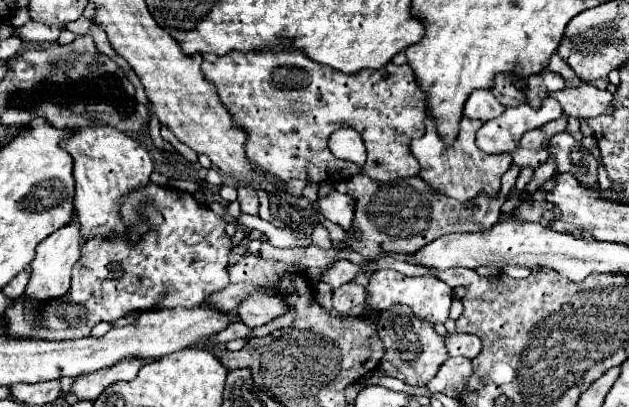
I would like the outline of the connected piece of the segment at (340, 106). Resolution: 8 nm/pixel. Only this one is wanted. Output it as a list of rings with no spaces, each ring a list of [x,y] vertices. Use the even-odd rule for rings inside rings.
[[[287,49],[287,51],[255,51],[255,53],[247,53],[247,55],[231,53],[231,55],[225,55],[225,57],[217,57],[217,55],[207,53],[207,55],[203,55],[203,65],[201,65],[201,69],[203,69],[205,77],[217,87],[219,97],[221,97],[221,101],[225,103],[225,107],[229,109],[233,121],[235,121],[237,125],[243,125],[243,127],[247,129],[247,133],[249,133],[247,145],[245,145],[247,157],[249,157],[261,171],[273,175],[275,179],[281,179],[281,181],[301,179],[301,181],[307,181],[307,183],[331,183],[331,185],[337,185],[339,181],[345,181],[345,179],[353,177],[355,173],[365,173],[365,175],[369,175],[369,177],[375,179],[375,181],[395,181],[395,179],[413,177],[413,175],[417,175],[419,169],[421,169],[419,163],[417,163],[417,159],[411,155],[409,143],[411,143],[413,137],[423,137],[423,135],[425,135],[425,123],[423,123],[425,117],[427,117],[427,113],[425,113],[425,95],[423,95],[423,91],[419,89],[419,85],[415,83],[413,71],[411,71],[411,67],[409,67],[407,63],[401,65],[401,67],[397,67],[397,65],[393,65],[393,63],[387,63],[383,69],[363,69],[363,71],[359,71],[357,75],[345,75],[345,73],[339,73],[339,71],[327,67],[327,65],[319,65],[319,63],[307,59],[301,51]],[[341,127],[351,127],[351,129],[355,129],[357,133],[361,133],[361,139],[363,139],[363,143],[365,143],[365,147],[367,147],[367,163],[365,163],[363,167],[357,167],[357,165],[351,163],[351,161],[337,159],[337,157],[329,151],[327,141],[329,141],[331,133],[337,131],[337,129],[341,129]]]

